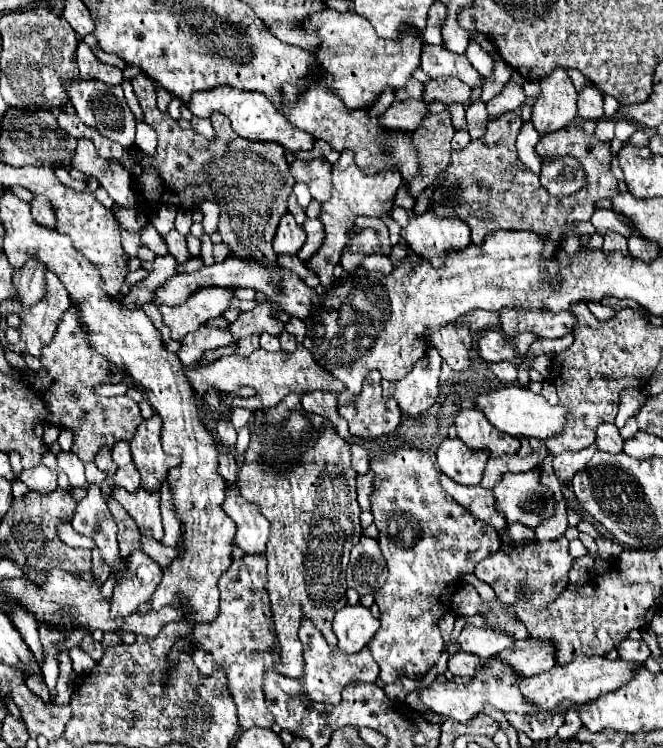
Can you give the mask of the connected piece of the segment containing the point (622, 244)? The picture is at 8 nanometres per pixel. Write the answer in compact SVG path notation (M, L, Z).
M607 232L607 234L605 234L603 250L605 250L605 252L615 252L615 250L627 252L627 238L621 236L621 234L617 234L617 232Z

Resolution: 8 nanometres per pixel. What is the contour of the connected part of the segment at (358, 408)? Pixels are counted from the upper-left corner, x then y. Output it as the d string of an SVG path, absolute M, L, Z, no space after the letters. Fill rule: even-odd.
M371 372L357 402L351 406L339 406L339 414L349 422L349 432L359 440L373 440L383 434L391 434L401 420L395 398L383 398L381 376Z

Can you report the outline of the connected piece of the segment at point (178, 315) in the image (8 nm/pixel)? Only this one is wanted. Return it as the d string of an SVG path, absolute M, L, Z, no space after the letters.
M199 288L187 302L179 306L159 306L165 326L171 328L173 340L183 340L185 334L195 332L209 318L221 316L233 300L233 288Z

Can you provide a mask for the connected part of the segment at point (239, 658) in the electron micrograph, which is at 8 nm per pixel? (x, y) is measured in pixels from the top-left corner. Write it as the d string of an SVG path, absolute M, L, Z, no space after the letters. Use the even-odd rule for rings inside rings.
M243 556L241 560L233 560L229 570L219 580L221 590L221 606L215 622L207 626L197 626L195 638L199 638L199 646L193 650L193 662L199 668L201 674L213 674L219 666L225 668L227 680L229 680L229 692L237 704L239 710L239 724L243 730L247 728L271 728L273 716L265 704L263 694L263 672L265 666L275 666L279 660L279 642L275 638L273 622L271 622L271 608L269 608L269 596L267 596L267 560L265 556Z

